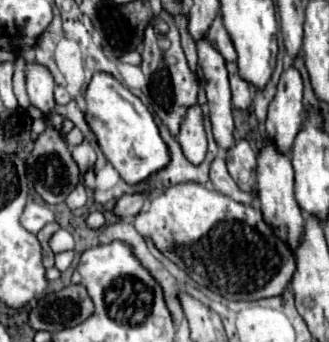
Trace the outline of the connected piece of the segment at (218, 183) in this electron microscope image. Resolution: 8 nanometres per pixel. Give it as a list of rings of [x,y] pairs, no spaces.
[[[218,155],[214,161],[212,161],[212,167],[210,167],[210,181],[214,185],[214,189],[222,195],[228,195],[230,199],[234,201],[240,201],[240,203],[252,203],[254,199],[258,199],[258,189],[252,189],[252,191],[240,191],[240,187],[236,185],[236,181],[230,177],[230,173],[226,171],[226,161],[224,161],[224,155]]]

